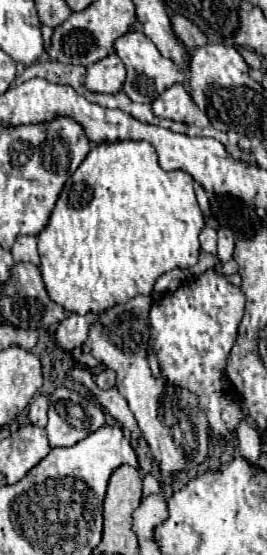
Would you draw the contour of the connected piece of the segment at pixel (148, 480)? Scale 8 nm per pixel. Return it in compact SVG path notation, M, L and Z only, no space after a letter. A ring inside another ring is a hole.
M146 474L142 478L142 485L142 496L144 498L151 494L157 494L161 491L160 483L151 474Z

